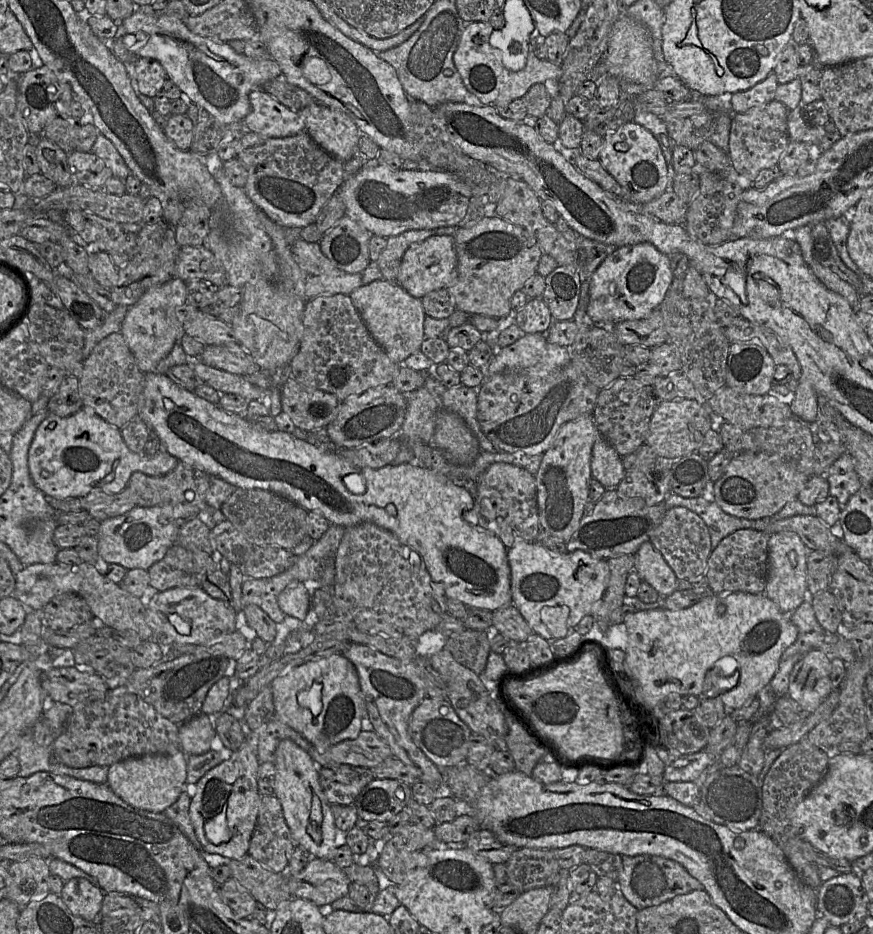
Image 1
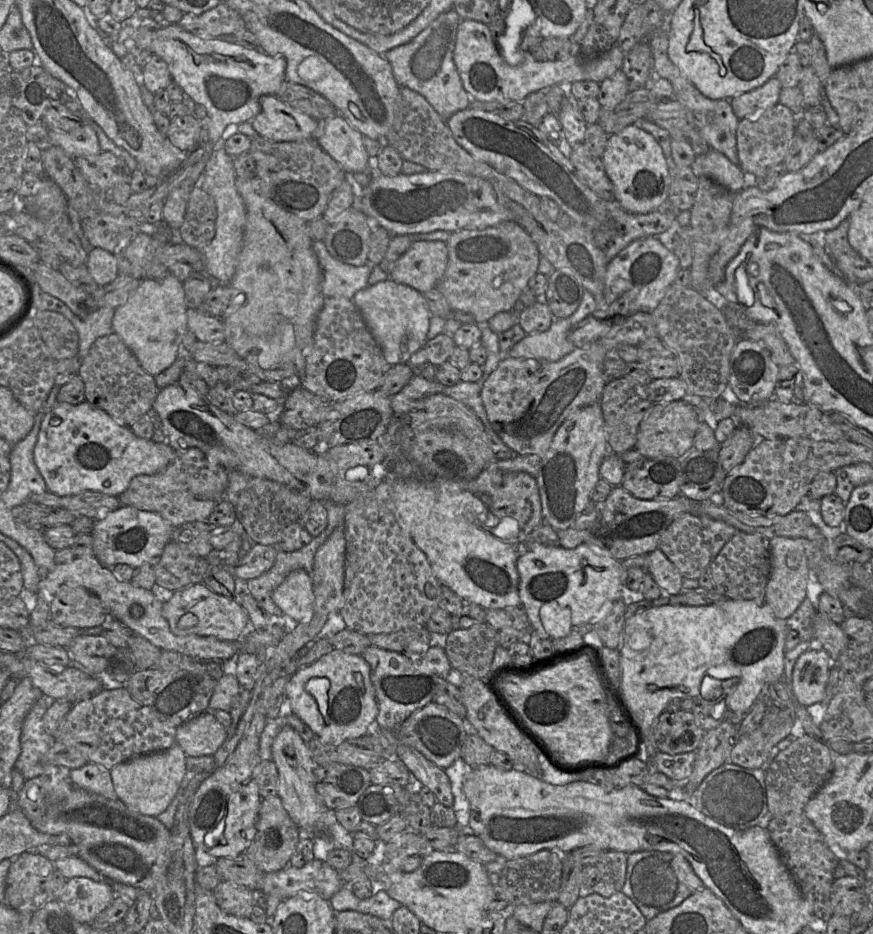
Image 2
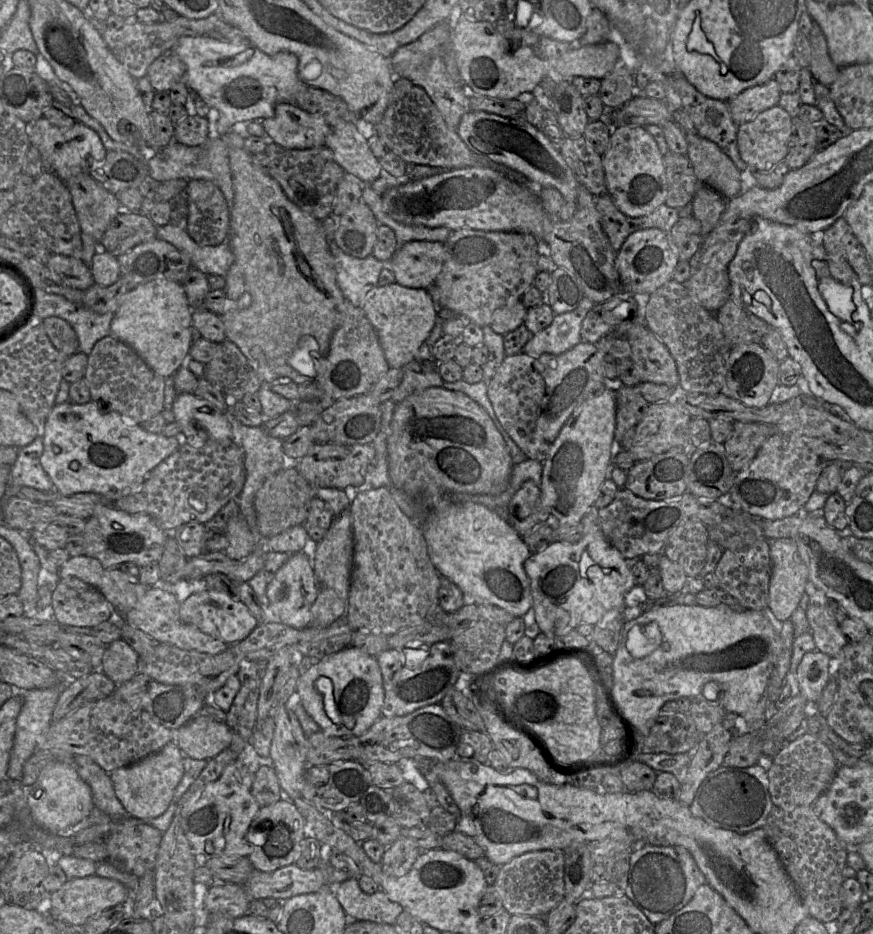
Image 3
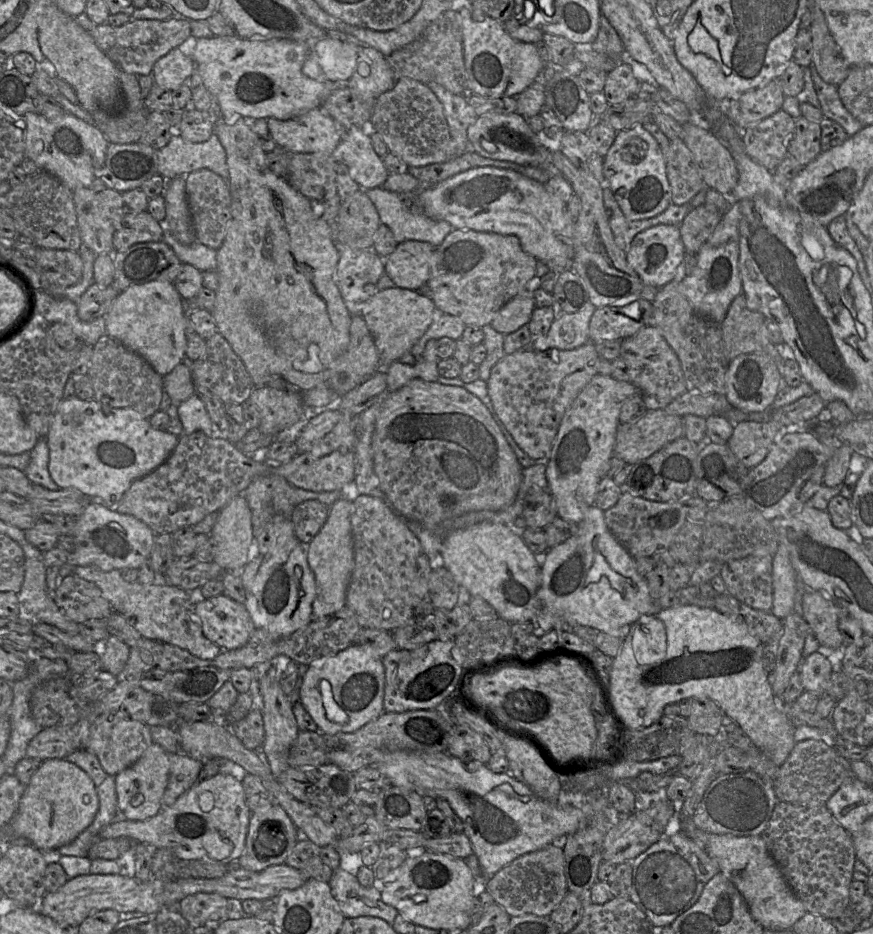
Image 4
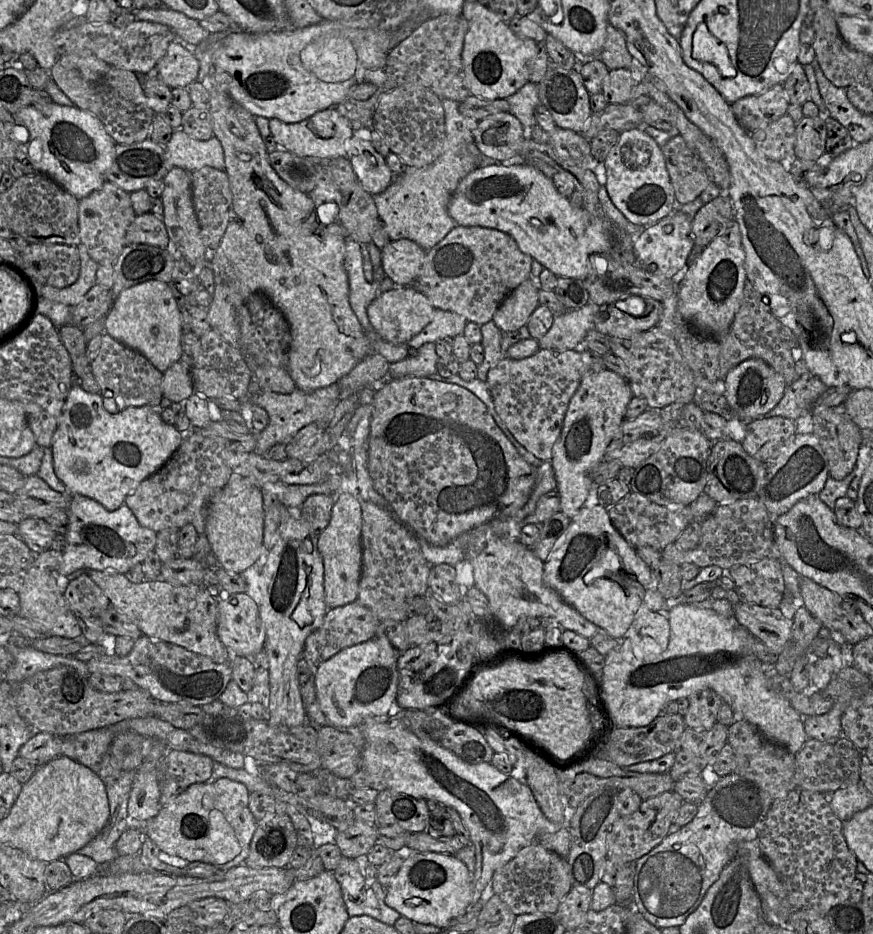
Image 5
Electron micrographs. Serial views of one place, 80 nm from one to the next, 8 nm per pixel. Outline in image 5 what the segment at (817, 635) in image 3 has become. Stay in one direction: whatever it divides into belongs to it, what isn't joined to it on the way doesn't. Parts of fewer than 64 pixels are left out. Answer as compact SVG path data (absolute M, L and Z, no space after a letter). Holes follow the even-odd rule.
M800 577L800 592L803 606L809 613L834 633L836 615L846 614L839 607L839 597L813 580Z

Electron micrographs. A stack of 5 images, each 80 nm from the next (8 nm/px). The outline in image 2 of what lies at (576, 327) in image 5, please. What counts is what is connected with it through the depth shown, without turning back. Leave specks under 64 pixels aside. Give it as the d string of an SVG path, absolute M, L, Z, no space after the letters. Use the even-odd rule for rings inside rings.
M590 291L583 292L580 304L572 315L567 318L555 318L543 332L526 334L504 356L559 361L576 348L569 339L571 328L595 310L594 295Z

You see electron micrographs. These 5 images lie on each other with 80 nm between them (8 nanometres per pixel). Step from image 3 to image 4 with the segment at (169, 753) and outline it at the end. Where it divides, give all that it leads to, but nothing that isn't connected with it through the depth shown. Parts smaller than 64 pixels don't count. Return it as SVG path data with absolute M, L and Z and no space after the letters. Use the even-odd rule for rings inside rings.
M152 744L130 767L114 776L118 809L127 820L143 821L155 816L161 809L161 800L169 779L169 754L158 744Z

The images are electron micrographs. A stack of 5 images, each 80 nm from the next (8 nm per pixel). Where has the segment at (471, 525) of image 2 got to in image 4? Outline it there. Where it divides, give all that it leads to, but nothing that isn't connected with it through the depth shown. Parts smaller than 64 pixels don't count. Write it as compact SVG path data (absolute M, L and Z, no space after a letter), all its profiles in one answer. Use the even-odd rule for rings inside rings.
M481 522L470 527L448 533L441 546L442 565L447 568L456 582L465 587L471 595L486 600L496 610L497 615L511 623L531 621L535 628L536 617L543 608L537 597L540 586L540 570L543 556L536 556L509 526L491 522Z

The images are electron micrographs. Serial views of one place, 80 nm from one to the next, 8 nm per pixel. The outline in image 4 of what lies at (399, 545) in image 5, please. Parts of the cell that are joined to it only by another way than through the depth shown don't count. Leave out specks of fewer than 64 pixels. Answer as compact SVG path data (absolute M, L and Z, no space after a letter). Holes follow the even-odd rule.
M361 494L352 503L354 506L351 516L354 569L347 589L345 607L353 611L363 629L393 632L413 620L416 607L425 598L429 598L429 578L433 568L418 538L393 514L382 499Z

